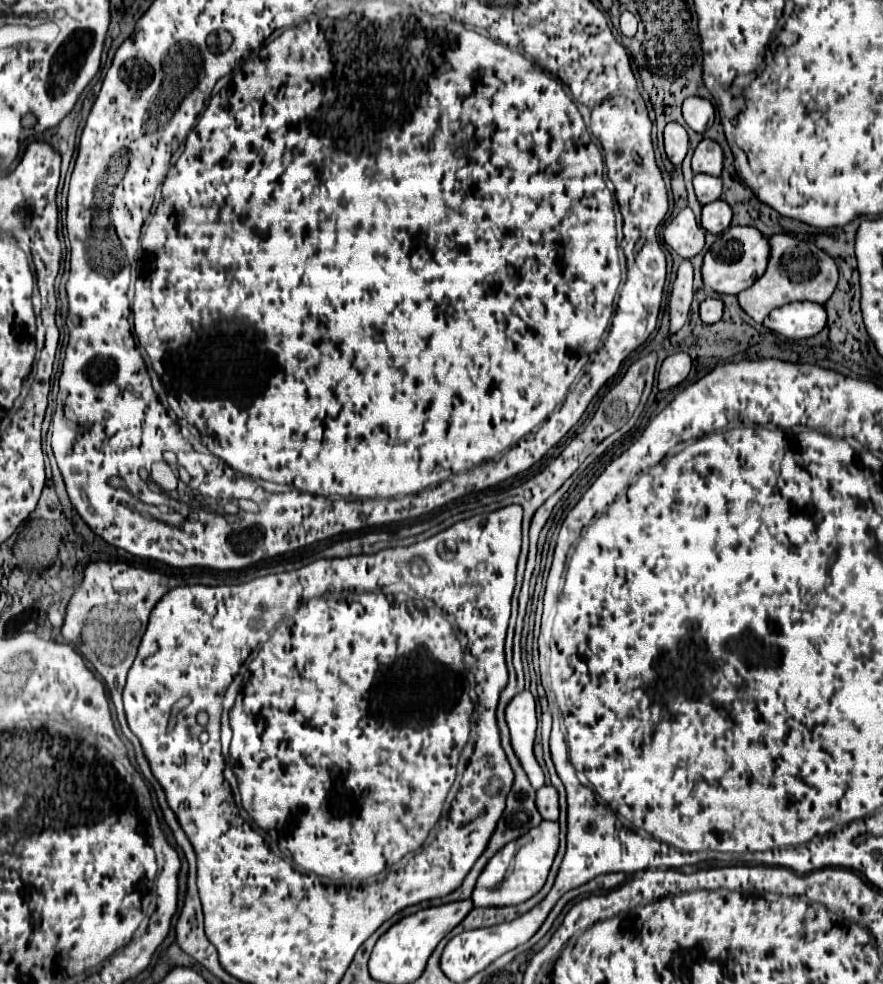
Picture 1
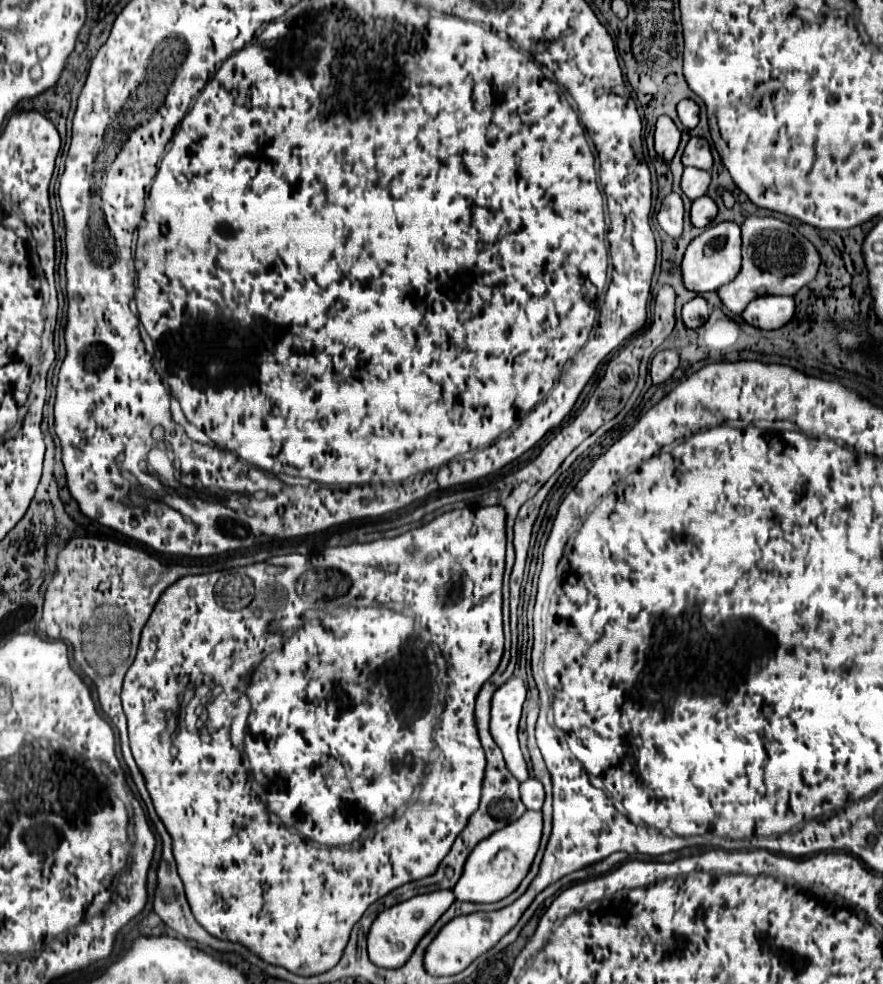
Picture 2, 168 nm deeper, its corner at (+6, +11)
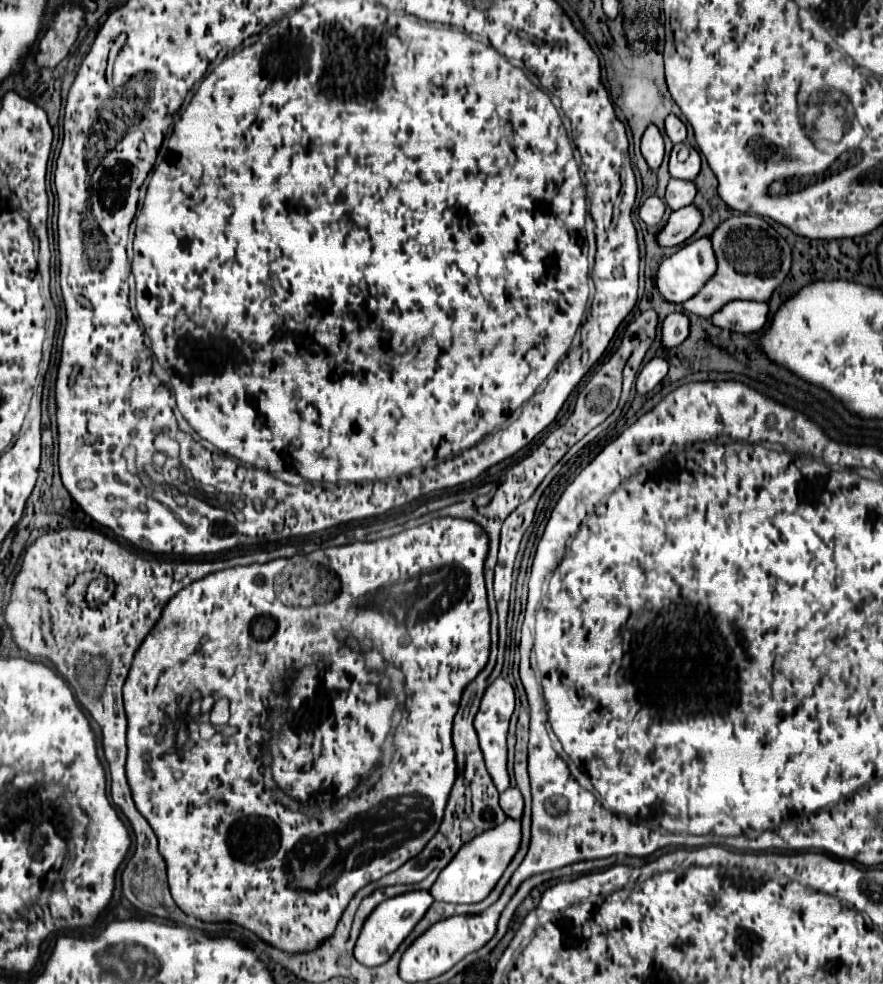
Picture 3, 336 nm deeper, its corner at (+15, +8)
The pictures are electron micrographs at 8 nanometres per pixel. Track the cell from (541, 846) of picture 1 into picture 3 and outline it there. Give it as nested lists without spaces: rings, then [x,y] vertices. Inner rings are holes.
[[[506,818],[496,828],[490,828],[488,832],[482,832],[480,836],[466,842],[458,854],[452,858],[452,862],[440,872],[436,884],[430,888],[430,894],[438,902],[450,902],[450,904],[478,904],[482,902],[498,884],[504,870],[520,850],[522,840],[522,824],[520,820]]]

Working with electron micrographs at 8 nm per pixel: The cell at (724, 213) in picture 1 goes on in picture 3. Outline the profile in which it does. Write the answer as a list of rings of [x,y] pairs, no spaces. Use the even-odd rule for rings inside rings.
[[[694,204],[684,206],[684,208],[670,214],[668,224],[658,234],[658,242],[662,246],[682,244],[700,228],[700,224],[702,224],[702,212]]]

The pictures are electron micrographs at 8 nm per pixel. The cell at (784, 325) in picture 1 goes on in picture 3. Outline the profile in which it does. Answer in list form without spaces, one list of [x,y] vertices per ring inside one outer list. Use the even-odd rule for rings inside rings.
[[[734,300],[734,302],[728,302],[720,312],[712,316],[712,324],[732,332],[754,334],[766,326],[768,312],[770,312],[768,302]]]

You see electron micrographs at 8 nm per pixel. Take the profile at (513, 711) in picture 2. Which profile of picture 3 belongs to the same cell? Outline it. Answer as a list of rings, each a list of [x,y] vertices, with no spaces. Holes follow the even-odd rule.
[[[496,678],[484,692],[480,710],[476,714],[474,720],[474,728],[478,732],[478,740],[480,740],[480,748],[484,752],[484,760],[486,760],[486,768],[496,784],[496,788],[500,792],[504,792],[510,786],[510,774],[508,774],[508,748],[506,748],[506,734],[508,734],[508,722],[510,716],[514,712],[514,688],[510,682],[506,682],[504,678]]]

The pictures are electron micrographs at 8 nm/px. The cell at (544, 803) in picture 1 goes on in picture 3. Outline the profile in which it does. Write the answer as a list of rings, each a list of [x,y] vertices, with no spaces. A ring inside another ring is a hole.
[[[508,788],[506,792],[500,794],[500,806],[504,808],[504,812],[510,818],[522,818],[522,810],[524,810],[524,798],[520,794],[518,788]]]

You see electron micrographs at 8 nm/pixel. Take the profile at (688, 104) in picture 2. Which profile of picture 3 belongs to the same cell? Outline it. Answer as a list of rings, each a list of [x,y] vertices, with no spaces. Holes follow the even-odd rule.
[[[670,114],[670,116],[666,118],[666,134],[670,136],[670,140],[672,140],[674,144],[686,140],[686,126],[684,126],[684,122],[682,122],[676,114]]]

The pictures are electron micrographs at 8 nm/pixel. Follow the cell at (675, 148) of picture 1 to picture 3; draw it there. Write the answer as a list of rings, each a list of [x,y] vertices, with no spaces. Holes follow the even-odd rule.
[[[654,124],[648,126],[642,136],[642,154],[648,162],[648,166],[652,170],[658,170],[658,166],[662,164],[662,158],[664,158],[664,140],[662,140],[660,130]]]

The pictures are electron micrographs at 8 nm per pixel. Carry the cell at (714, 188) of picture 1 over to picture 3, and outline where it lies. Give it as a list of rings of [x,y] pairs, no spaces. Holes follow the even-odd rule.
[[[672,178],[668,182],[666,204],[672,210],[680,210],[680,208],[692,204],[694,196],[696,196],[696,184],[694,182],[690,182],[690,180],[686,182],[686,180],[680,180],[680,178]]]

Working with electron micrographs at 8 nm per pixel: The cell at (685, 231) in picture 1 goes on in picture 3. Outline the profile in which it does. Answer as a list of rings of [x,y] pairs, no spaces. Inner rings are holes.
[[[650,196],[642,206],[640,206],[640,218],[648,224],[648,226],[656,226],[660,224],[662,216],[664,216],[666,204],[658,198],[658,196]]]

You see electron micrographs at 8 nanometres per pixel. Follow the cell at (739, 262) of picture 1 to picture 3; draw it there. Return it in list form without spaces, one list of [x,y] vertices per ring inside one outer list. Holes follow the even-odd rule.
[[[700,238],[700,240],[686,244],[684,248],[680,248],[676,254],[672,254],[670,258],[666,258],[660,264],[656,284],[658,284],[658,290],[664,296],[664,300],[682,304],[684,300],[696,296],[696,292],[700,292],[700,288],[704,288],[704,284],[714,274],[716,274],[716,256],[712,252],[712,242],[708,238]]]

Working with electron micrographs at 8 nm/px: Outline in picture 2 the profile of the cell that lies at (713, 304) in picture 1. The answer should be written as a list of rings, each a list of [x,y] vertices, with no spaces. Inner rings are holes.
[[[695,297],[695,299],[691,299],[689,303],[685,303],[681,317],[683,317],[683,323],[685,323],[687,329],[697,329],[697,327],[701,327],[701,325],[707,321],[707,317],[709,317],[705,299],[703,299],[703,297]]]

